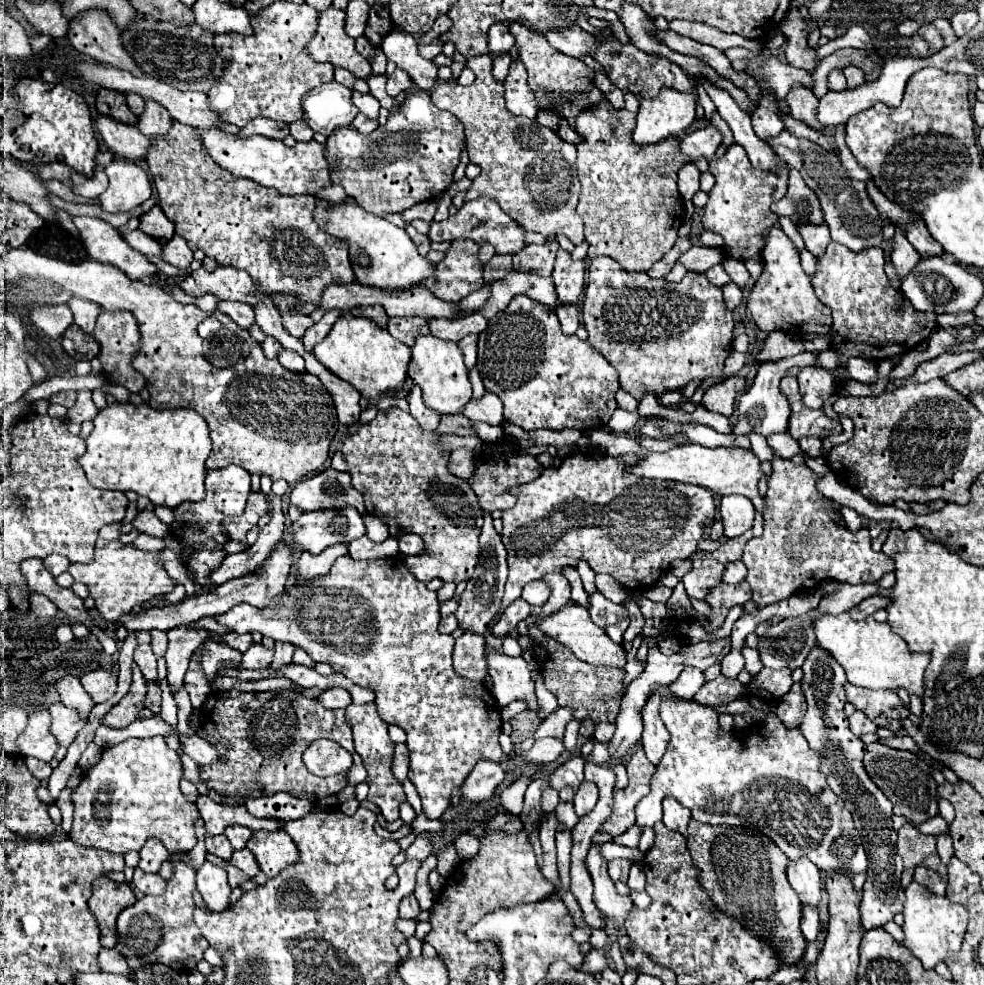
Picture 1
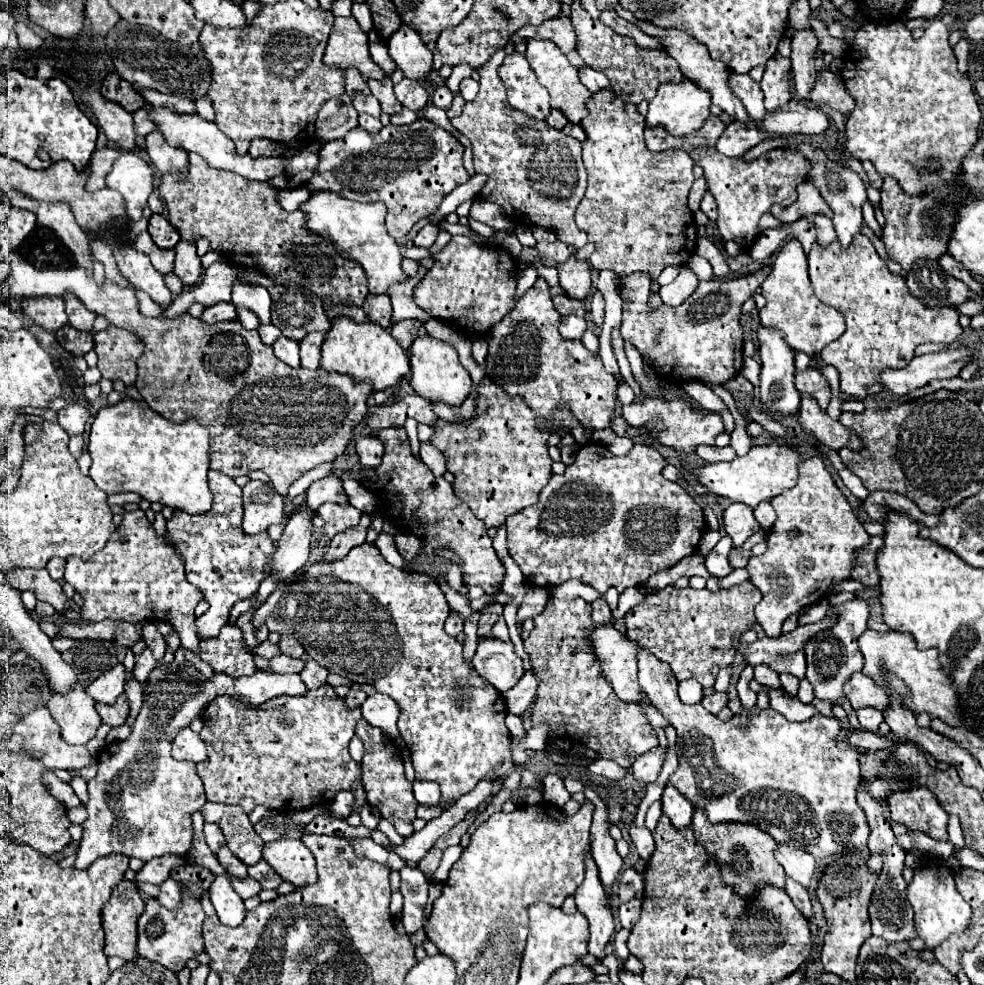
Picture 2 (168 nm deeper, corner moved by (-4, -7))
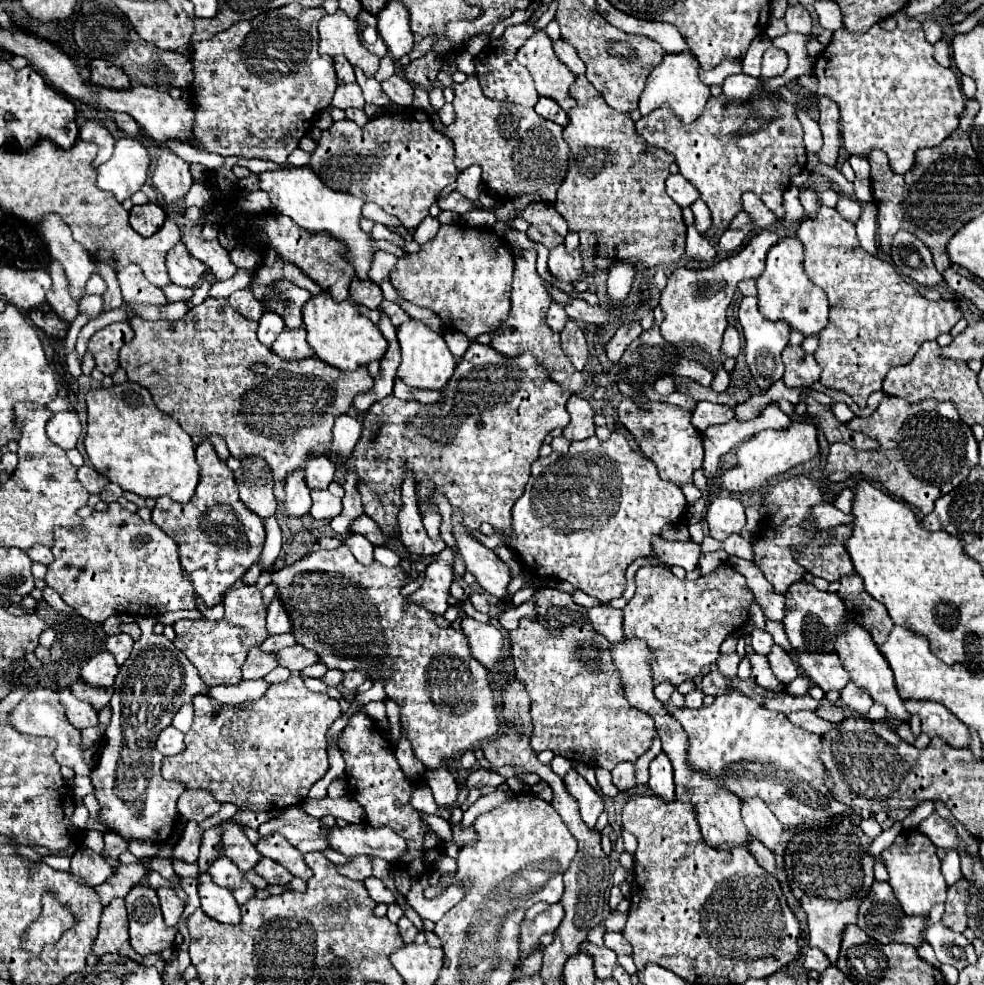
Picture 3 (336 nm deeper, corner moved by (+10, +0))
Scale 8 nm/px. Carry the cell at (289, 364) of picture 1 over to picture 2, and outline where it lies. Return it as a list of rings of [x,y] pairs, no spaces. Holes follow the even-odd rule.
[[[279,336],[273,344],[273,350],[275,350],[275,356],[285,362],[287,366],[293,366],[297,368],[299,366],[299,342],[297,340],[291,340],[287,336]]]

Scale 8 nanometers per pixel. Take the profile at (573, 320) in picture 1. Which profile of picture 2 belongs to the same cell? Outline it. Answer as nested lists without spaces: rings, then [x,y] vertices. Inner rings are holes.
[[[561,316],[561,324],[559,324],[559,332],[565,336],[565,338],[581,338],[583,332],[587,328],[587,322],[585,318],[579,318],[579,316]]]

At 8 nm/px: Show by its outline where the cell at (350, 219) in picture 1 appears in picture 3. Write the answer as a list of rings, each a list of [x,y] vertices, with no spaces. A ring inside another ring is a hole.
[[[289,167],[289,169],[279,169],[279,171],[267,171],[261,173],[261,189],[269,193],[271,197],[271,211],[287,215],[293,219],[293,223],[299,229],[305,229],[309,233],[319,233],[327,231],[331,233],[339,243],[345,245],[345,259],[355,267],[355,273],[361,281],[369,277],[369,269],[375,257],[373,249],[373,237],[361,229],[361,219],[363,219],[363,205],[365,201],[359,197],[353,197],[349,193],[339,193],[329,189],[327,185],[321,183],[321,179],[307,167]]]

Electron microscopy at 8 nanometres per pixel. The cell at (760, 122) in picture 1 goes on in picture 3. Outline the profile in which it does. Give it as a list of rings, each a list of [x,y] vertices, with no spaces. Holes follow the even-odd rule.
[[[769,47],[763,55],[763,63],[761,63],[761,75],[759,81],[769,81],[777,75],[783,75],[783,71],[787,69],[787,53],[783,49],[775,49]]]

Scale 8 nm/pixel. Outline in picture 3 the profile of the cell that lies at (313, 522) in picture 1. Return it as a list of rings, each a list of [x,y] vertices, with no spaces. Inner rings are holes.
[[[311,491],[311,497],[313,497],[311,517],[319,521],[331,521],[341,513],[341,499],[331,495],[329,491]]]

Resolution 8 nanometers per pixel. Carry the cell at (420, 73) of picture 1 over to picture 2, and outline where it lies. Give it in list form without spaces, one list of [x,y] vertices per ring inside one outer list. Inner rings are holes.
[[[407,24],[389,38],[389,56],[397,62],[397,66],[411,80],[427,80],[427,72],[431,72],[433,54],[421,42],[421,36]]]

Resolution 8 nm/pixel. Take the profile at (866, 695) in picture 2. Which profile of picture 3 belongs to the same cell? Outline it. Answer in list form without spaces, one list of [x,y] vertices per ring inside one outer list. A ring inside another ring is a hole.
[[[797,653],[799,663],[805,667],[807,675],[825,691],[843,691],[845,685],[851,681],[851,673],[841,665],[837,653]]]

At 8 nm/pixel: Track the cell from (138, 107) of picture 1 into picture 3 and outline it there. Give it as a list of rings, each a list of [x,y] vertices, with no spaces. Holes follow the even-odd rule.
[[[115,113],[115,115],[113,115],[113,119],[115,119],[117,127],[119,127],[121,131],[125,131],[127,135],[135,137],[135,135],[139,133],[139,125],[137,125],[137,121],[135,121],[133,117],[129,117],[127,113]]]

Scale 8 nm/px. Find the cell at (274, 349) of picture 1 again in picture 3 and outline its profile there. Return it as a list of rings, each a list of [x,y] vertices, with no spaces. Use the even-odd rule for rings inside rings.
[[[241,289],[241,291],[235,291],[231,297],[229,297],[229,303],[231,307],[241,313],[245,319],[249,321],[259,321],[263,311],[261,311],[261,303],[253,297],[253,293],[249,289]]]

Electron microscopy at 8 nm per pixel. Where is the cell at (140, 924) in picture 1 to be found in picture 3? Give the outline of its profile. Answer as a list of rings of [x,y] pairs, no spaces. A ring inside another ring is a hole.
[[[135,885],[129,895],[125,897],[127,903],[127,913],[129,913],[129,937],[131,937],[131,947],[139,953],[139,955],[149,955],[149,953],[161,953],[163,949],[173,949],[175,943],[175,935],[177,935],[177,927],[169,927],[163,921],[161,915],[161,907],[159,907],[159,899],[157,893],[147,887],[147,885]]]

